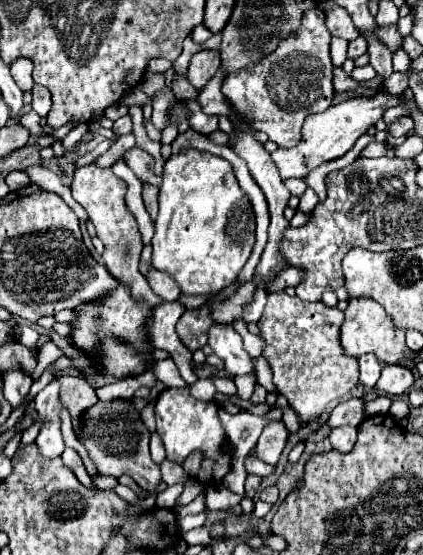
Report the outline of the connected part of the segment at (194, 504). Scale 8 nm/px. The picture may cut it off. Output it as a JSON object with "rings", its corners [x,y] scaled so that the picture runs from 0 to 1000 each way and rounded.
{"rings":[[[478,885],[454,905],[437,912],[411,912],[409,921],[418,933],[433,933],[440,928],[461,928],[482,917],[487,885]]]}

